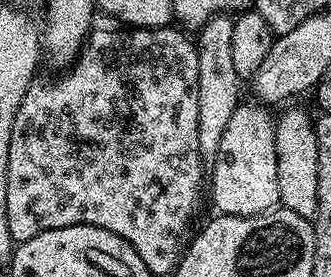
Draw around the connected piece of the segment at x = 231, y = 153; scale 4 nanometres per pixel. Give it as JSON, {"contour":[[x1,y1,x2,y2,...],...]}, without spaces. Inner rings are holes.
{"contour":[[262,103,239,104,224,127,218,157,212,162,214,178,208,181,208,197,214,200,219,214,228,217,254,217,257,213,271,212,279,204,276,167,275,114,269,113]]}

